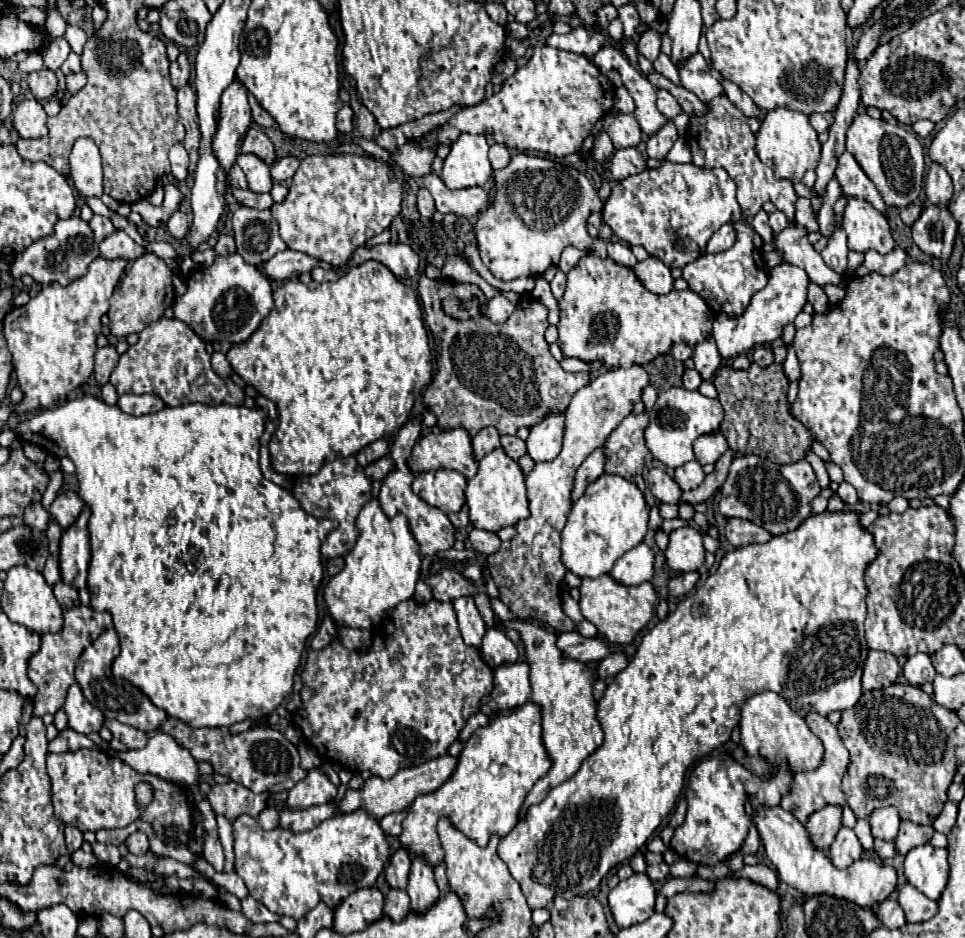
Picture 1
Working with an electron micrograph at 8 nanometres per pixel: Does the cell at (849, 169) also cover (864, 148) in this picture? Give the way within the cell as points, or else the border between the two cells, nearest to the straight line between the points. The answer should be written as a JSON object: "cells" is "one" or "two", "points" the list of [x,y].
{"cells":"two","points":[[846,150],[852,153],[858,165],[862,167],[864,173],[868,176],[868,179],[876,186],[888,208]]}

